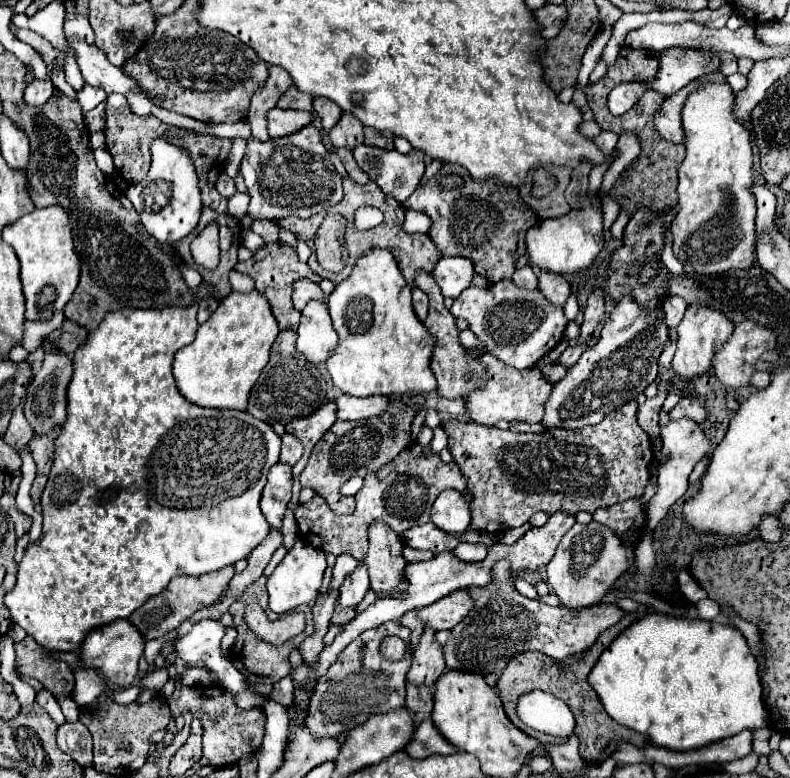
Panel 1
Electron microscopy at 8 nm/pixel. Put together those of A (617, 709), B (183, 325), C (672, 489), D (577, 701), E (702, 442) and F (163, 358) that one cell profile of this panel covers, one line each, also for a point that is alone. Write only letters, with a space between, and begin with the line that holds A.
A
B F
C E
D

